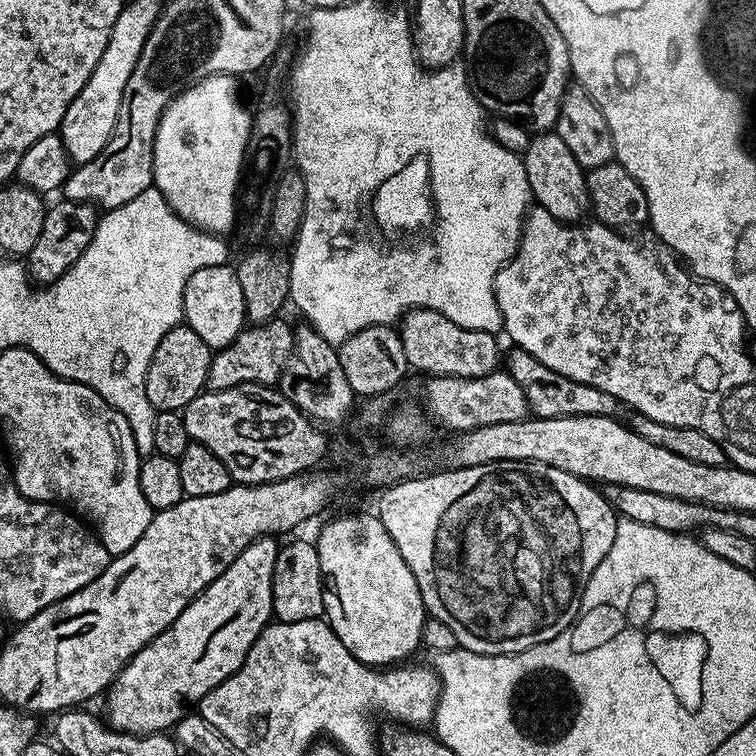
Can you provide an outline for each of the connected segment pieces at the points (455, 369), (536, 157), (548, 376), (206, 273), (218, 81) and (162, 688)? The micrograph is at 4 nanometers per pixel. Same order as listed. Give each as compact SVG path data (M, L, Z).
M412 308L406 315L400 317L398 331L402 338L402 351L406 353L406 362L413 373L424 372L425 377L482 378L501 367L502 352L500 356L500 344L493 333L466 330L462 326L458 326L458 322L450 322L450 318L446 318L446 314L438 314L438 310Z
M555 130L533 135L529 139L527 150L522 154L522 159L526 187L531 199L539 207L550 210L554 218L567 224L574 224L585 219L590 208L586 170L575 160L574 154L570 154L566 142L558 138Z
M513 347L512 353L506 356L506 371L514 382L522 388L526 396L528 411L536 418L570 418L571 416L611 416L622 408L620 401L610 394L598 390L598 386L586 386L586 382L574 382L574 378L566 378L566 374L558 374L550 370L550 366L542 366L538 358L526 354L526 350Z
M220 263L218 266L203 267L196 270L187 279L183 291L184 320L204 342L208 348L217 352L224 349L238 336L245 327L245 298L242 286L239 285L236 269L233 265Z
M207 76L185 88L164 108L154 138L152 183L164 196L164 201L187 224L201 232L225 234L238 224L238 193L242 188L240 171L246 168L253 113L240 101L240 88L236 84L239 83L235 76Z
M261 536L199 592L169 628L142 646L107 693L107 723L132 736L167 733L202 697L236 673L258 634L273 619L272 579L277 558L277 541Z

